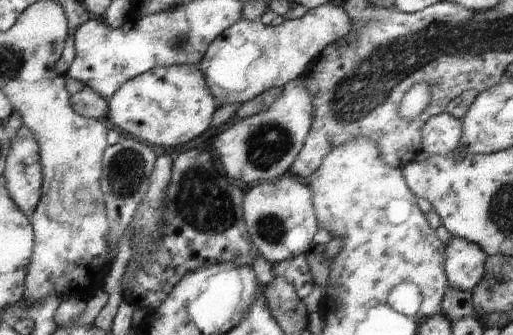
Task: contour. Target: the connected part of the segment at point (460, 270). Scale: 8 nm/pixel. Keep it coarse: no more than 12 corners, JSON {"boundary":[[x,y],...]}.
{"boundary":[[453,237],[445,246],[448,286],[472,291],[488,255]]}

